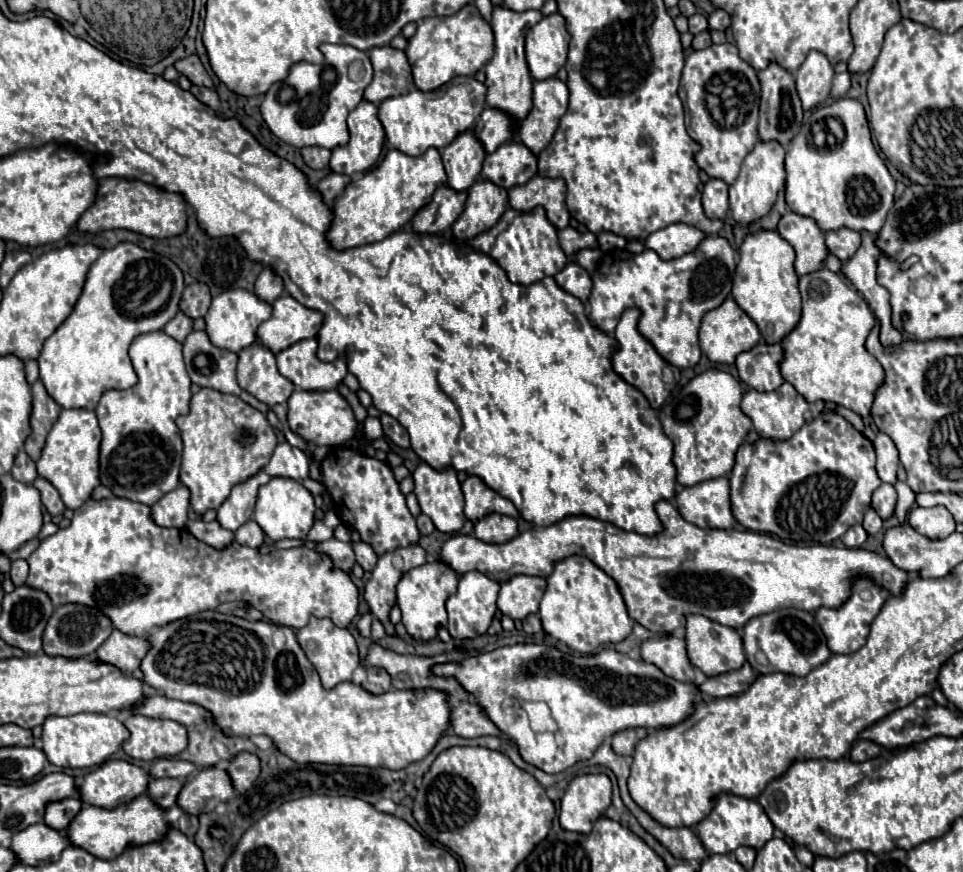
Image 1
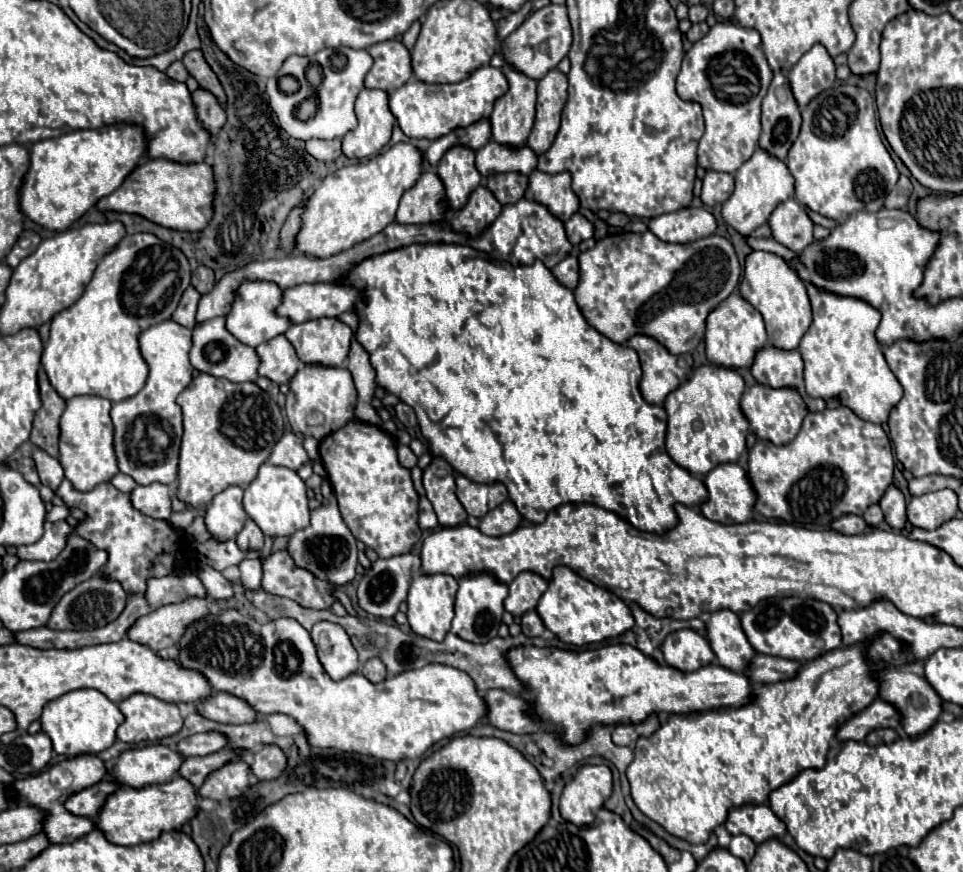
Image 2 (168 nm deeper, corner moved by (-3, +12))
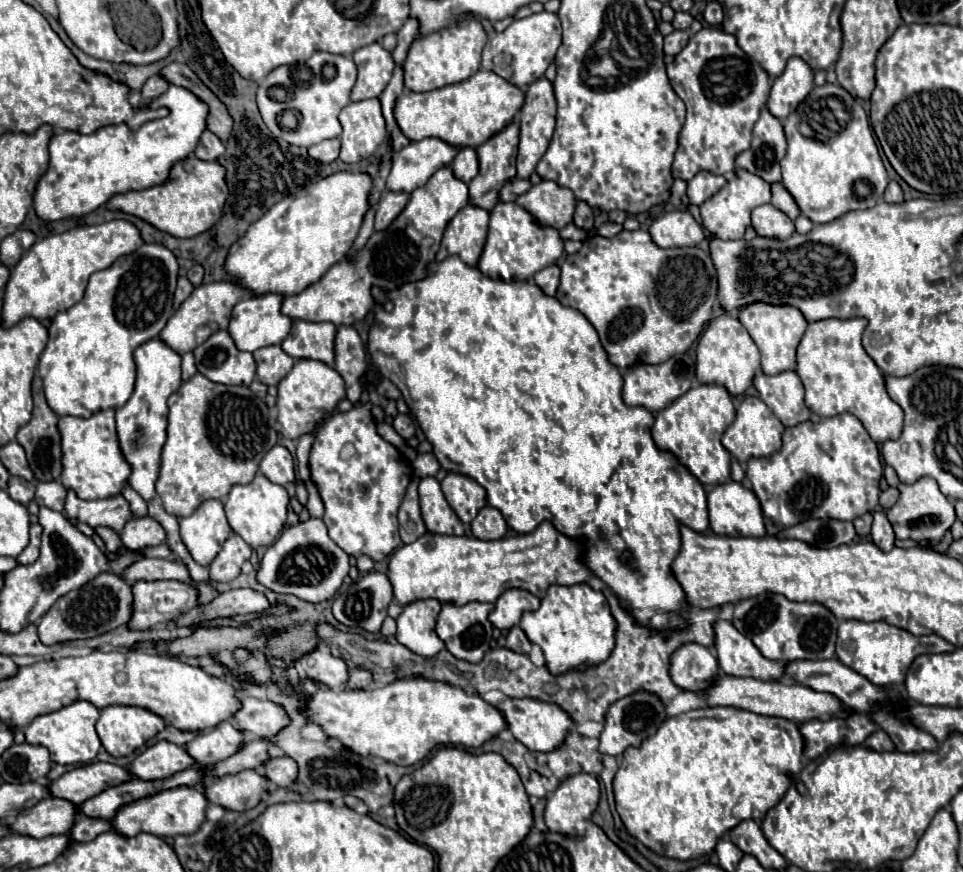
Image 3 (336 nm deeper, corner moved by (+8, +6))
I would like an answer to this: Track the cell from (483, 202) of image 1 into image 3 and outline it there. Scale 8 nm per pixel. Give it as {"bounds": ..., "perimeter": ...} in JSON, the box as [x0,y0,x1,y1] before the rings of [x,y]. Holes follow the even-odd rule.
{"bounds":[436,205,488,265],"perimeter":[[[466,205],[448,223],[436,259],[442,261],[448,255],[458,255],[464,263],[476,265],[486,241],[486,233],[488,211],[476,205]]]}

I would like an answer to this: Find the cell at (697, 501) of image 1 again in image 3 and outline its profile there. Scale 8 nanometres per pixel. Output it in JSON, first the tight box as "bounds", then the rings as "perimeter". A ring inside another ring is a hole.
{"bounds":[708,481,764,537],"perimeter":[[[738,481],[720,483],[708,491],[710,529],[716,535],[762,537],[764,517],[750,487]]]}

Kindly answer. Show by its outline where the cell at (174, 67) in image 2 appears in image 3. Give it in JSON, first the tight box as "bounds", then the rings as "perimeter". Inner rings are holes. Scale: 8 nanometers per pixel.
{"bounds":[140,75,170,101],"perimeter":[[[152,75],[152,77],[144,83],[144,87],[142,87],[140,95],[142,95],[142,99],[152,101],[152,99],[160,97],[160,95],[168,89],[168,85],[170,85],[170,83],[168,83],[162,75]]]}

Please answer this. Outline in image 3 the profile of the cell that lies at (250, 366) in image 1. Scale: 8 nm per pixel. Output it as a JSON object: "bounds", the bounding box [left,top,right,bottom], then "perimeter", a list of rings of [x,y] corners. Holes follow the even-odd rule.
{"bounds":[254,345,294,385],"perimeter":[[[280,345],[260,347],[254,353],[254,361],[258,365],[256,379],[264,385],[278,385],[280,379],[292,369],[294,359],[282,351]]]}

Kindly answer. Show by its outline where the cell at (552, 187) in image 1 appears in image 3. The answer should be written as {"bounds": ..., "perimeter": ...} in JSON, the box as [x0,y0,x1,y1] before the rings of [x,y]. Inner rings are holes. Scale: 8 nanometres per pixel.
{"bounds":[516,181,576,229],"perimeter":[[[540,181],[538,185],[522,193],[516,203],[532,213],[538,223],[554,229],[562,229],[564,225],[568,225],[576,209],[572,191],[558,187],[554,181]]]}

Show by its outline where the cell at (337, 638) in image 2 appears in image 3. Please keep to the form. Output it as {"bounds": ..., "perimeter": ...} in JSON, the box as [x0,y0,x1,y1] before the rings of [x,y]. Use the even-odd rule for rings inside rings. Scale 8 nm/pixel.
{"bounds":[300,649,348,689],"perimeter":[[[316,649],[306,659],[300,659],[300,669],[308,677],[324,683],[330,689],[342,689],[346,687],[346,681],[348,681],[346,661],[340,657],[334,657],[328,651]]]}

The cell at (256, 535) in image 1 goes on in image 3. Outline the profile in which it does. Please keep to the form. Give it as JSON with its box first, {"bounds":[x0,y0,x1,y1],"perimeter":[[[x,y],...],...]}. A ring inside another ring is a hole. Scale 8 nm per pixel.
{"bounds":[210,533,252,581],"perimeter":[[[232,533],[222,551],[210,565],[210,579],[212,581],[232,581],[240,575],[240,567],[252,555],[252,547],[236,533]]]}

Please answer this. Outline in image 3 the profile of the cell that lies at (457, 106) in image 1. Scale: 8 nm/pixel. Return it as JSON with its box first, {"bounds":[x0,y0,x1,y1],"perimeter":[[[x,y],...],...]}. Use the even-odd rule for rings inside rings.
{"bounds":[394,71,524,147],"perimeter":[[[478,71],[462,83],[428,93],[406,91],[396,99],[394,119],[410,141],[438,137],[456,147],[478,147],[490,135],[504,129],[524,105],[524,93],[492,71]]]}

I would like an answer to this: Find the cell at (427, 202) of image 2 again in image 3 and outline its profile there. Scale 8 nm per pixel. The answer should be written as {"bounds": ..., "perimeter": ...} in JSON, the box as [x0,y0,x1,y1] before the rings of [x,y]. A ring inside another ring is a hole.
{"bounds":[376,191,410,231],"perimeter":[[[386,191],[378,201],[376,231],[384,231],[384,227],[390,227],[392,219],[396,219],[396,215],[400,215],[400,211],[404,211],[404,207],[408,205],[408,199],[410,199],[410,193]]]}

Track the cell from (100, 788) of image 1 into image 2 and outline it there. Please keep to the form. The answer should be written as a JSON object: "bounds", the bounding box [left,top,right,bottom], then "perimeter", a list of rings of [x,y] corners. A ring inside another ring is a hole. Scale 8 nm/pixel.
{"bounds":[111,745,185,787],"perimeter":[[[145,745],[143,749],[129,749],[119,755],[111,777],[125,787],[145,787],[153,783],[167,783],[177,777],[185,757],[165,745]]]}

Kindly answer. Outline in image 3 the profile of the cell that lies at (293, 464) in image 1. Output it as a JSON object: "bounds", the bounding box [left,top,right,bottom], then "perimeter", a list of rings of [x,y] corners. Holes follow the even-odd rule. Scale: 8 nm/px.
{"bounds":[260,445,296,485],"perimeter":[[[274,445],[262,459],[260,463],[260,471],[278,485],[288,485],[296,479],[294,473],[294,459],[290,455],[290,451],[282,445]]]}

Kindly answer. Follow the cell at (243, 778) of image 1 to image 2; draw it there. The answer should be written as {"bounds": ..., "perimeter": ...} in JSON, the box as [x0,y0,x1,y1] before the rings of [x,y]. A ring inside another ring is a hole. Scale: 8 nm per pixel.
{"bounds":[251,745,287,779],"perimeter":[[[265,745],[255,753],[251,771],[257,779],[277,779],[287,767],[287,757],[277,745]]]}

